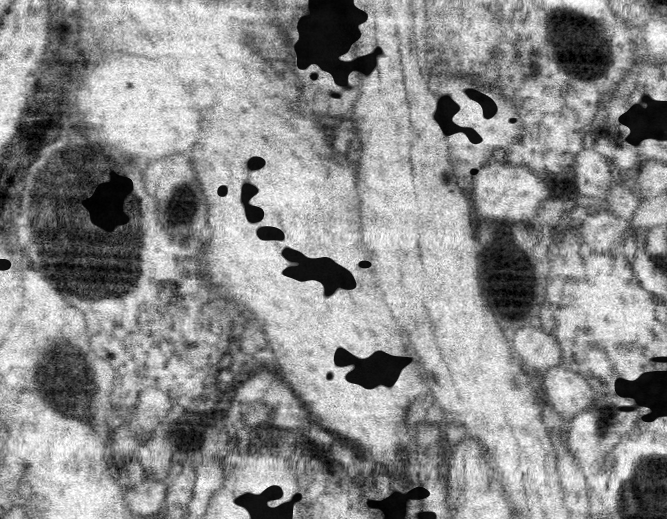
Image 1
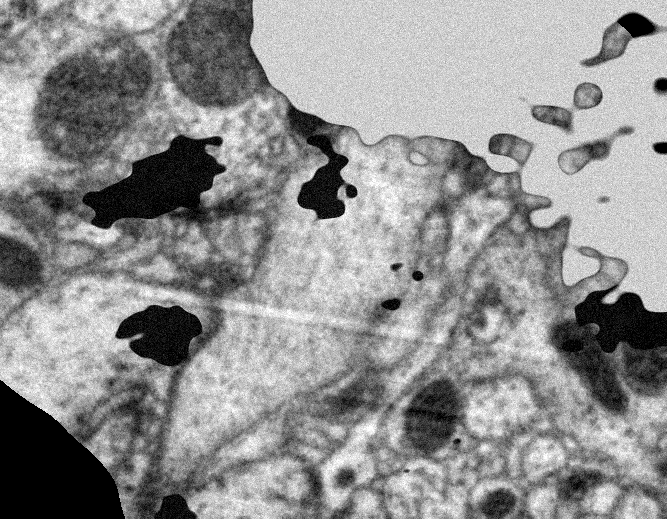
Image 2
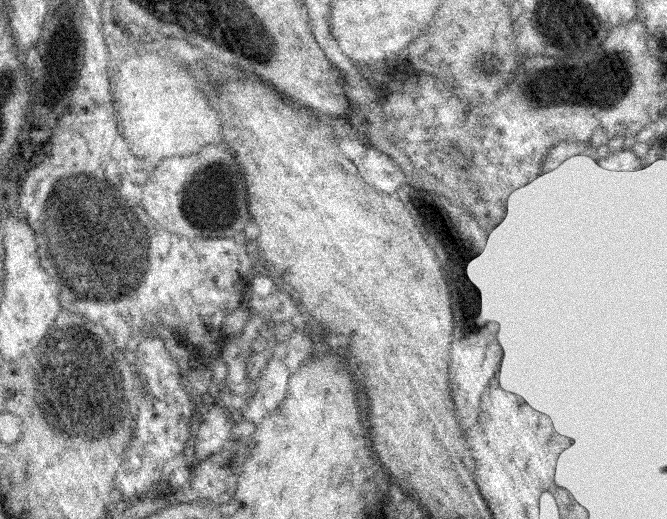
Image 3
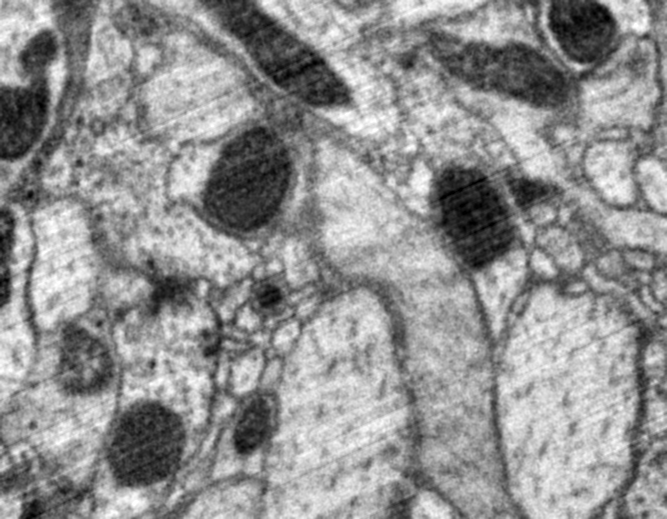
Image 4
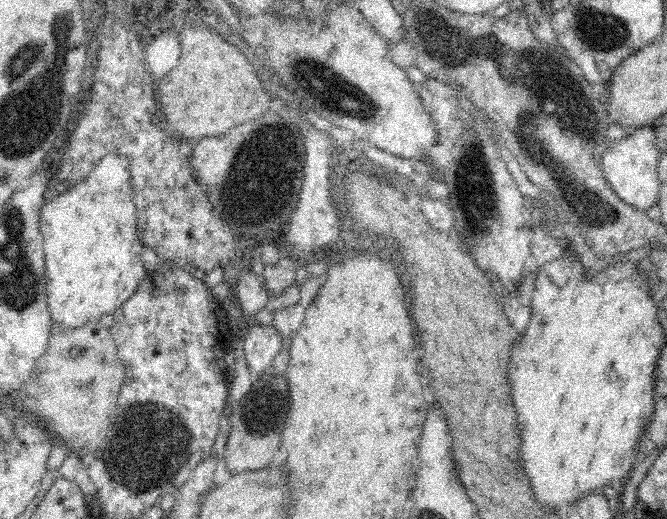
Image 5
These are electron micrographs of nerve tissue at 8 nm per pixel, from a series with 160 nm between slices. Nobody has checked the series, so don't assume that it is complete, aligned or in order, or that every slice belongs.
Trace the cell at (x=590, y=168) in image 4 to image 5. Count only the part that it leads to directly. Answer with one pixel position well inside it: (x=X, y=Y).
(x=630, y=167)

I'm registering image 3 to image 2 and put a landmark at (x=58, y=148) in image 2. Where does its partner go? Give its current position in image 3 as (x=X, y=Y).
(x=105, y=449)

